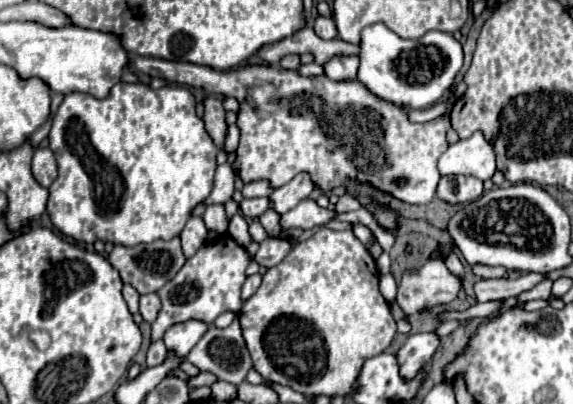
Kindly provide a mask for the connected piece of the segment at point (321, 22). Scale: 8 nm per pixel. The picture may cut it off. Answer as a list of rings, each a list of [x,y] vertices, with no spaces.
[[[316,17],[316,23],[314,23],[314,29],[316,29],[316,35],[322,37],[322,39],[336,39],[338,37],[338,29],[336,29],[336,23],[328,17]]]

